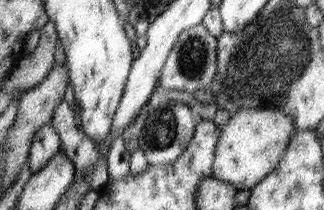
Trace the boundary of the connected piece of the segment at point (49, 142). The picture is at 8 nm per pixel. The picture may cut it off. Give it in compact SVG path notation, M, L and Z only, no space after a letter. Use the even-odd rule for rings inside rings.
M49 122L36 134L28 154L29 168L32 173L39 172L59 151L61 141Z

